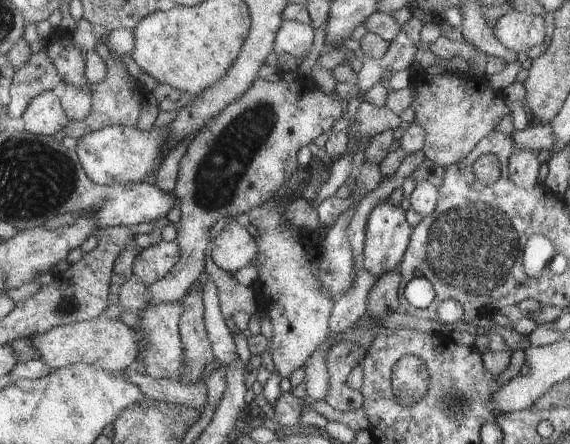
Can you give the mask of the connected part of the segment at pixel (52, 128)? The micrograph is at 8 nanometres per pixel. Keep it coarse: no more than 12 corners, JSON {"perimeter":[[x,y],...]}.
{"perimeter":[[52,90],[34,97],[21,117],[25,132],[54,136],[70,117]]}

